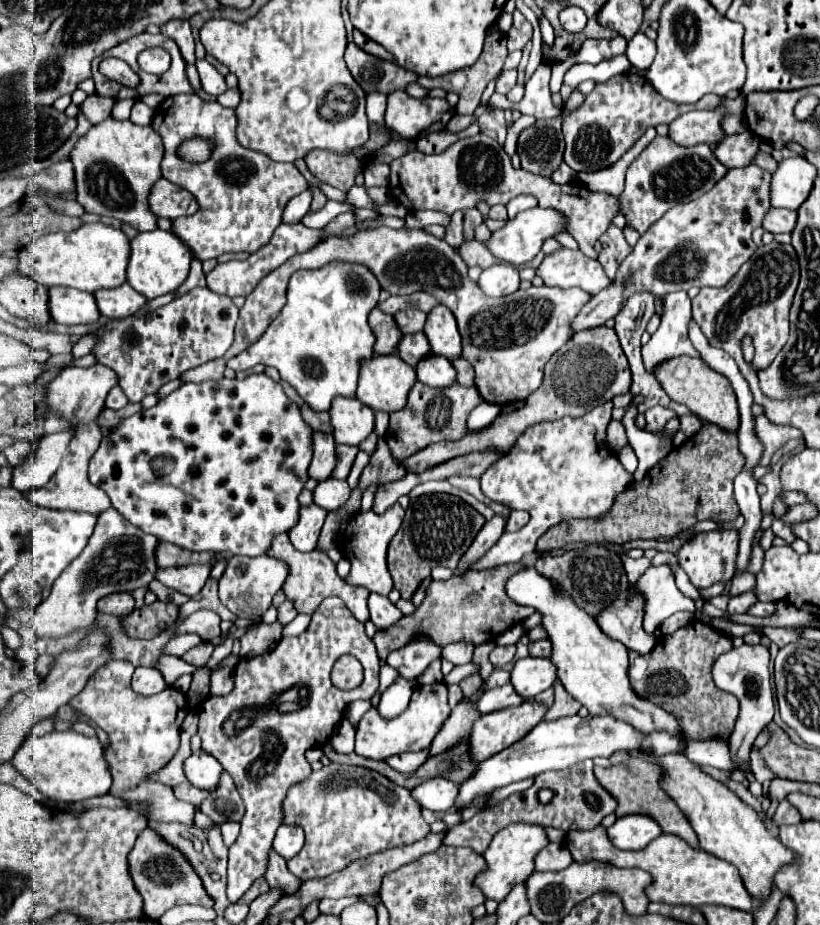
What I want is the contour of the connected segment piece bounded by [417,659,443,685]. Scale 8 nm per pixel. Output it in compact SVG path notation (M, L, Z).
M435 659L435 661L425 669L425 673L421 673L421 677L417 677L417 681L419 681L421 685L443 681L443 675L441 675L441 659Z

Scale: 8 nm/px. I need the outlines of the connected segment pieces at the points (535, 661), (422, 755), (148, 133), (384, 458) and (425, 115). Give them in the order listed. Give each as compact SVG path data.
M543 657L519 659L511 671L511 685L525 699L533 699L541 691L549 689L555 679L555 665Z
M423 749L423 751L411 751L411 753L401 753L401 755L393 755L387 759L387 763L401 771L401 773L413 773L417 771L429 757L429 749Z
M105 119L93 125L73 147L69 155L75 167L77 201L87 213L115 217L119 221L131 223L137 231L157 229L155 215L147 205L149 189L157 179L161 179L161 159L163 145L159 133L151 125L135 125L129 119Z
M379 437L377 449L373 451L369 463L365 465L363 475L361 475L361 481L359 481L359 487L353 491L353 495L355 497L361 497L363 489L369 487L371 483L389 483L389 481L395 481L395 479L405 477L405 473L407 471L401 465L401 461L391 455L385 439Z
M399 89L389 95L385 125L407 139L415 139L427 131L443 131L453 115L455 111L445 99L413 99Z

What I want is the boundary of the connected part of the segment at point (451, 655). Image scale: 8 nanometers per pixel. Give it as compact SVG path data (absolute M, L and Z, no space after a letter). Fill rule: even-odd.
M459 641L459 643L447 645L447 647L443 649L441 657L447 659L447 661L451 661L453 665L463 665L463 663L471 663L471 661L473 661L473 649L475 649L473 645Z

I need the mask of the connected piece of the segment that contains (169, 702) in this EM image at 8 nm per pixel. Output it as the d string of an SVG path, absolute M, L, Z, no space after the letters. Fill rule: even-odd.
M107 661L89 677L89 683L69 701L69 705L93 719L109 735L105 759L113 775L113 795L127 799L129 809L137 813L143 809L141 803L149 803L151 821L178 821L193 825L193 807L177 801L171 787L159 781L149 781L149 775L165 767L179 749L181 723L189 713L187 697L175 687L167 687L159 695L151 697L137 695L131 689L131 675L133 665L129 665L129 661Z

